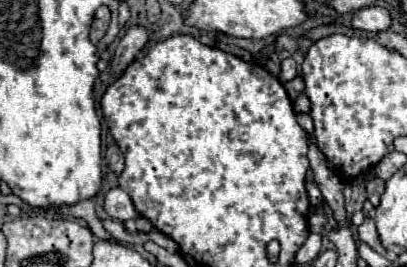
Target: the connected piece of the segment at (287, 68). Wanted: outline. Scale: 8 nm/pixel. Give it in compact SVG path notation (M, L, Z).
M286 58L284 62L282 62L282 66L280 66L280 82L284 84L284 82L288 82L288 80L292 80L294 76L298 74L298 64L294 62L294 58Z

